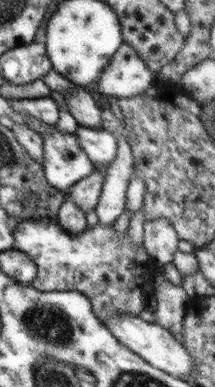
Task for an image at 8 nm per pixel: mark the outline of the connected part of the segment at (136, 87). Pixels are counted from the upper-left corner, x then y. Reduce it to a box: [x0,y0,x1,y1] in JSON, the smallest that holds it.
[96,43,153,99]

